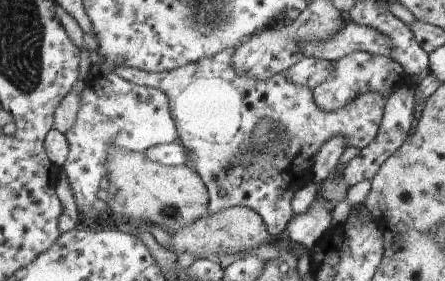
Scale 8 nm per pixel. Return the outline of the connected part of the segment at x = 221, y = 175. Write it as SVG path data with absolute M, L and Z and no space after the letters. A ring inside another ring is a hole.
M226 48L226 50L220 51L216 56L206 56L205 59L202 59L198 62L182 66L182 68L177 68L176 70L166 71L163 73L151 73L148 71L140 70L139 68L134 67L120 67L117 69L111 68L110 71L117 72L122 78L129 80L130 82L146 85L149 87L162 89L162 92L166 92L170 97L171 108L173 111L174 120L177 121L177 127L179 132L179 142L188 150L189 161L191 165L201 173L201 177L205 180L208 192L209 192L209 214L218 214L223 210L228 210L232 207L248 207L253 208L264 220L270 229L270 234L272 236L282 236L282 232L286 231L289 228L290 220L293 220L295 212L293 211L293 200L294 194L301 190L302 186L305 183L308 183L310 180L313 180L314 174L313 166L315 162L316 154L318 150L322 148L324 142L328 142L330 138L334 136L346 136L348 140L348 146L354 146L356 148L366 148L370 142L377 139L379 128L381 127L381 122L383 116L385 115L385 106L388 102L390 92L366 92L365 95L359 96L356 100L352 101L350 104L347 104L345 107L335 110L323 109L321 106L318 106L316 101L315 90L302 86L300 84L294 84L288 76L286 76L286 71L278 74L274 74L268 78L268 80L260 80L256 76L252 76L248 72L238 72L234 68L234 54L236 54L237 48ZM260 120L272 120L272 124L276 126L278 130L278 140L280 144L276 148L262 148L262 152L254 152L254 132L256 132L256 126Z

